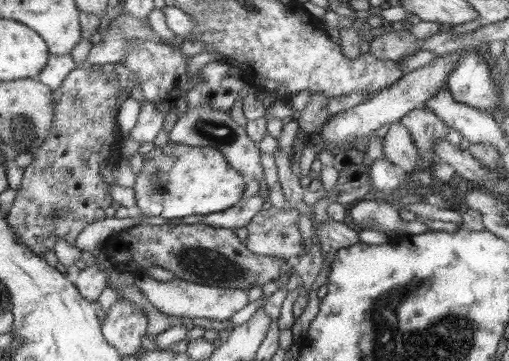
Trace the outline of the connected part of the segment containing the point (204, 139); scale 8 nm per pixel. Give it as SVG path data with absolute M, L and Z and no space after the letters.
M206 106L190 108L188 112L177 118L174 127L169 132L169 140L188 146L214 147L222 152L230 167L241 172L244 178L257 180L260 186L264 187L264 168L260 164L262 158L260 158L258 145L247 135L245 127L236 123L227 112Z

